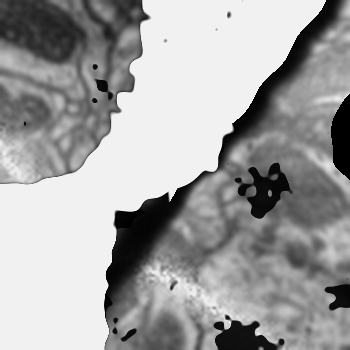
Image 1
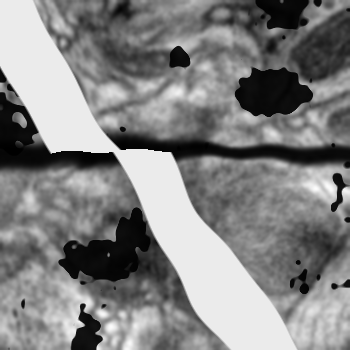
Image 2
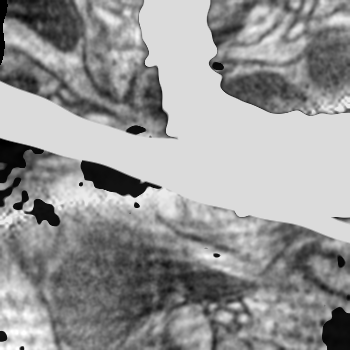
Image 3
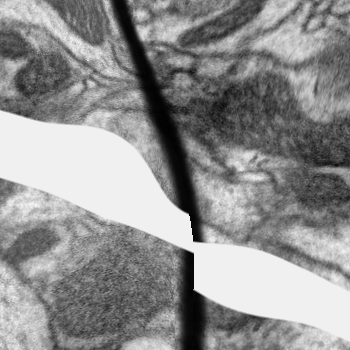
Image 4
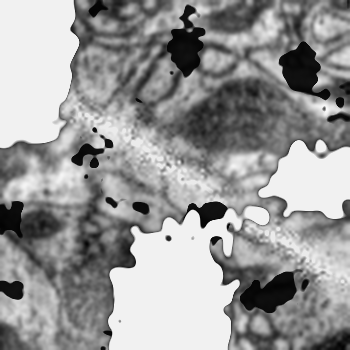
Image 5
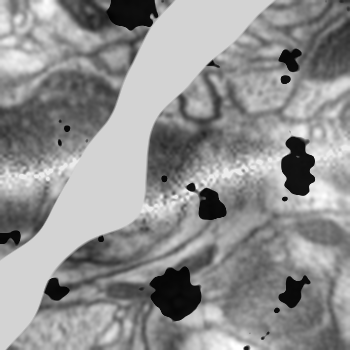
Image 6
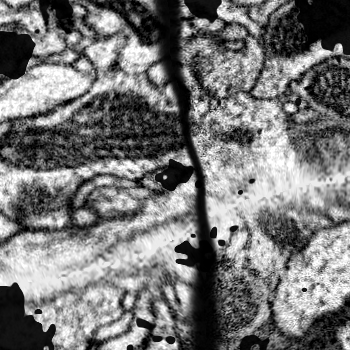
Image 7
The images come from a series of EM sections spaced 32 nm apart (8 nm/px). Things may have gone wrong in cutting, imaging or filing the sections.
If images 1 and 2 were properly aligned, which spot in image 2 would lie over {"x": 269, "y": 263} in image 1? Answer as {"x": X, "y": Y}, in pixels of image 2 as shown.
{"x": 37, "y": 272}

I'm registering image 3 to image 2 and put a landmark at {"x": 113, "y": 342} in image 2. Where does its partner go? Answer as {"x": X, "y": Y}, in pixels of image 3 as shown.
{"x": 221, "y": 328}

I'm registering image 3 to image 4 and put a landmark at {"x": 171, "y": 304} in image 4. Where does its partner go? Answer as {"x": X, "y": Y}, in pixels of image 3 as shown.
{"x": 150, "y": 306}

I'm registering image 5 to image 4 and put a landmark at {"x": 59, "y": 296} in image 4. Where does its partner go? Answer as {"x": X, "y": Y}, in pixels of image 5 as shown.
{"x": 65, "y": 282}

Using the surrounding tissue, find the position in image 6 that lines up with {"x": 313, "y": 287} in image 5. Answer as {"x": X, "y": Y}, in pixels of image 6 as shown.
{"x": 70, "y": 310}

